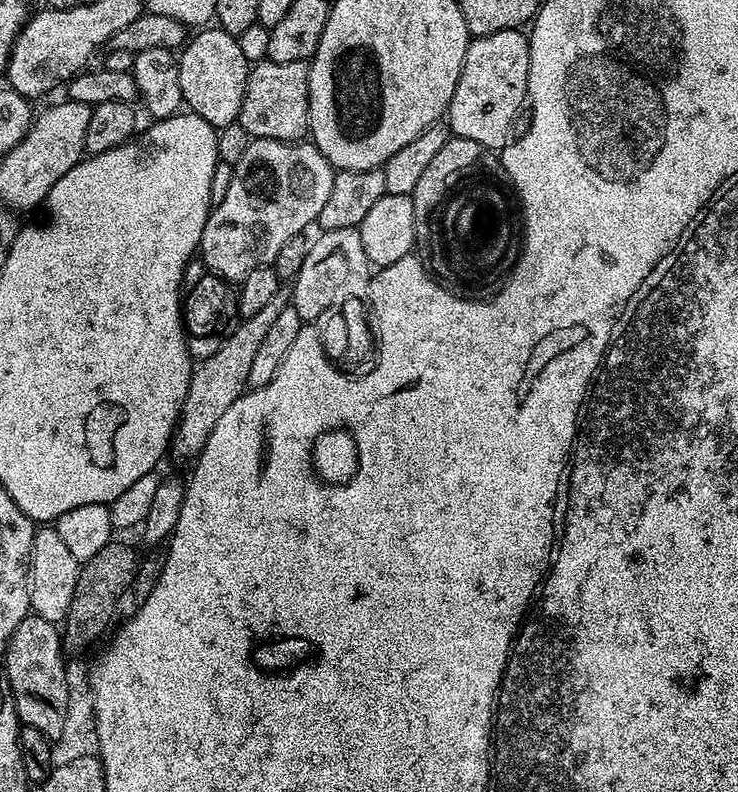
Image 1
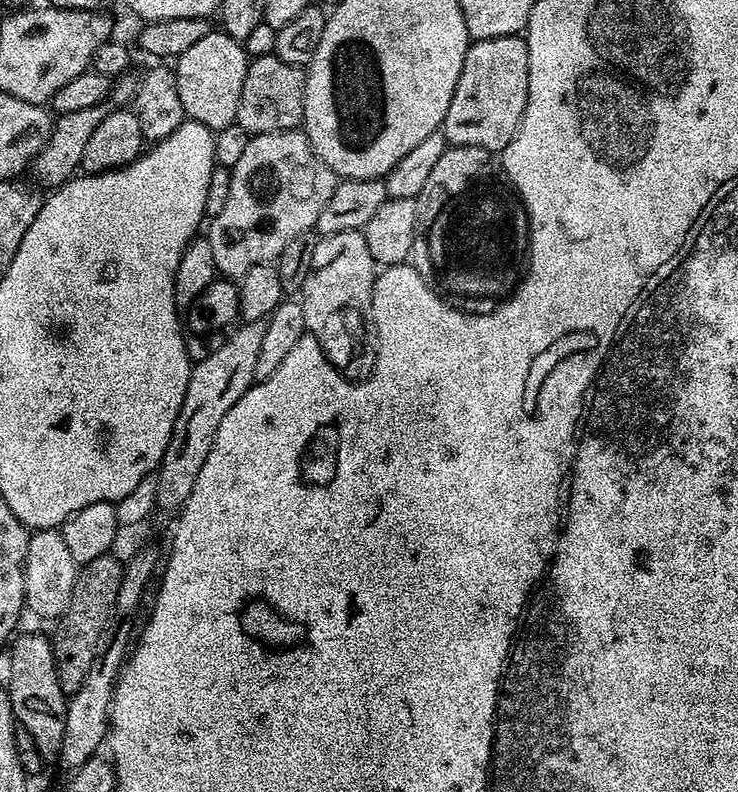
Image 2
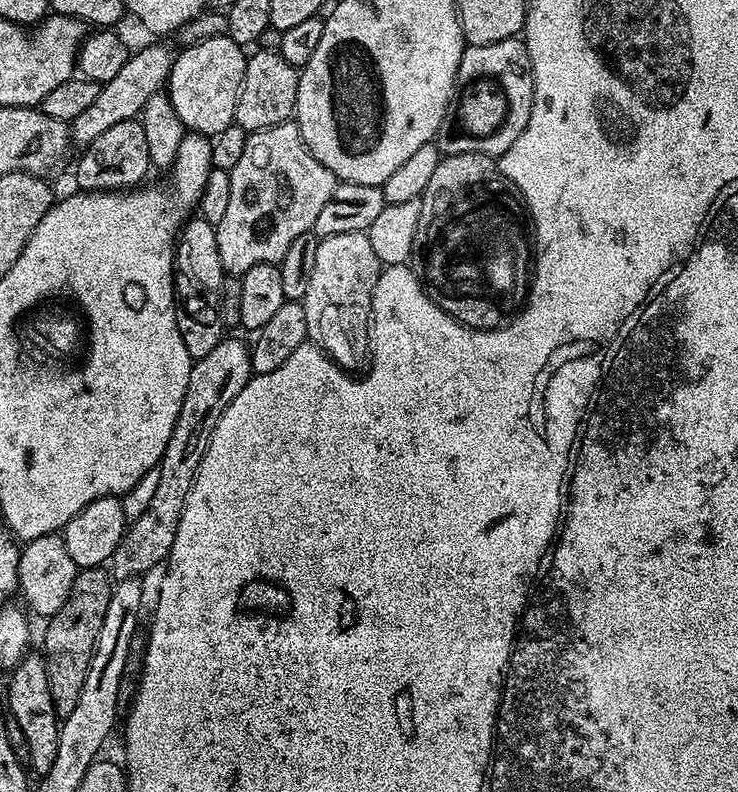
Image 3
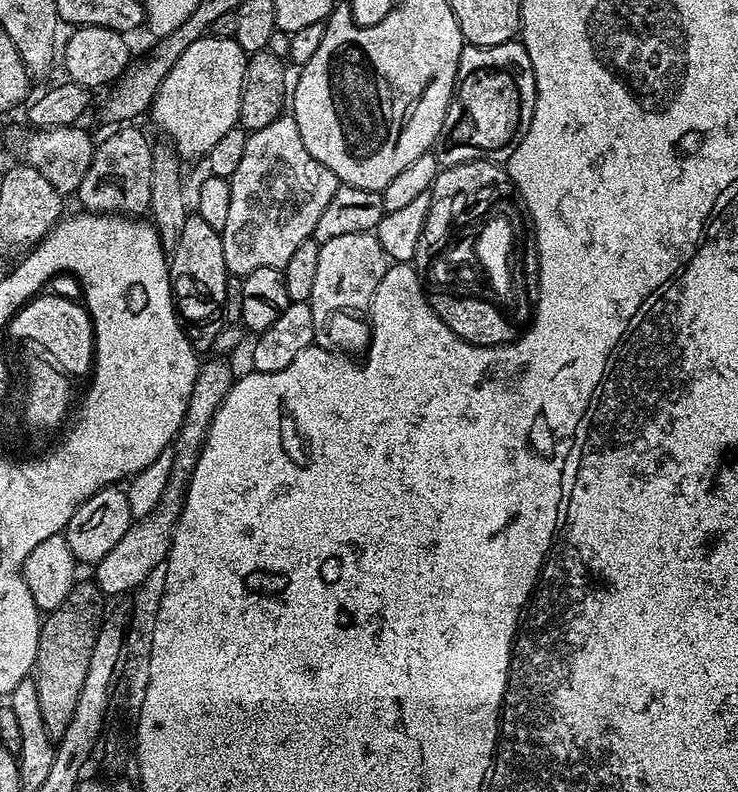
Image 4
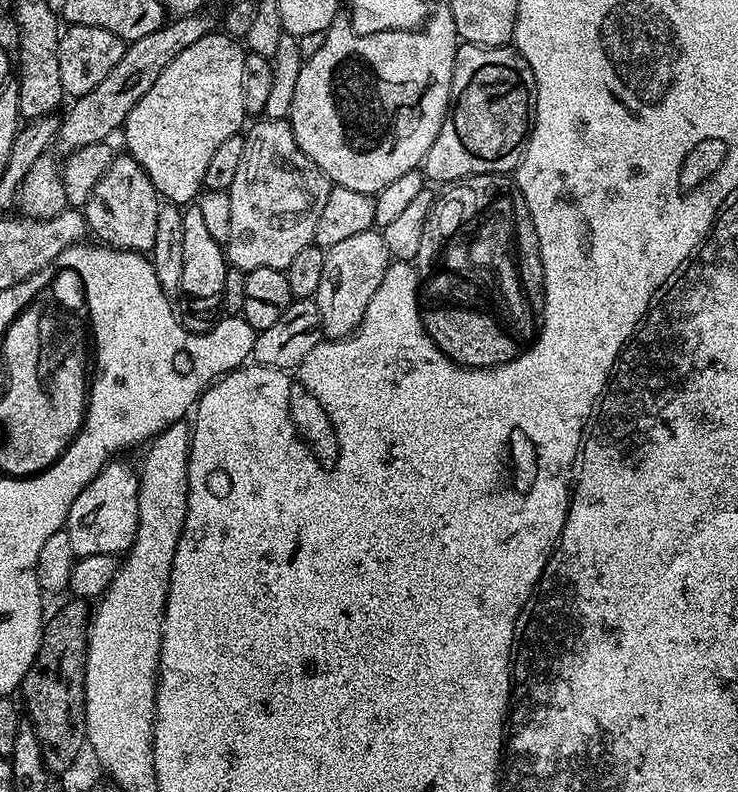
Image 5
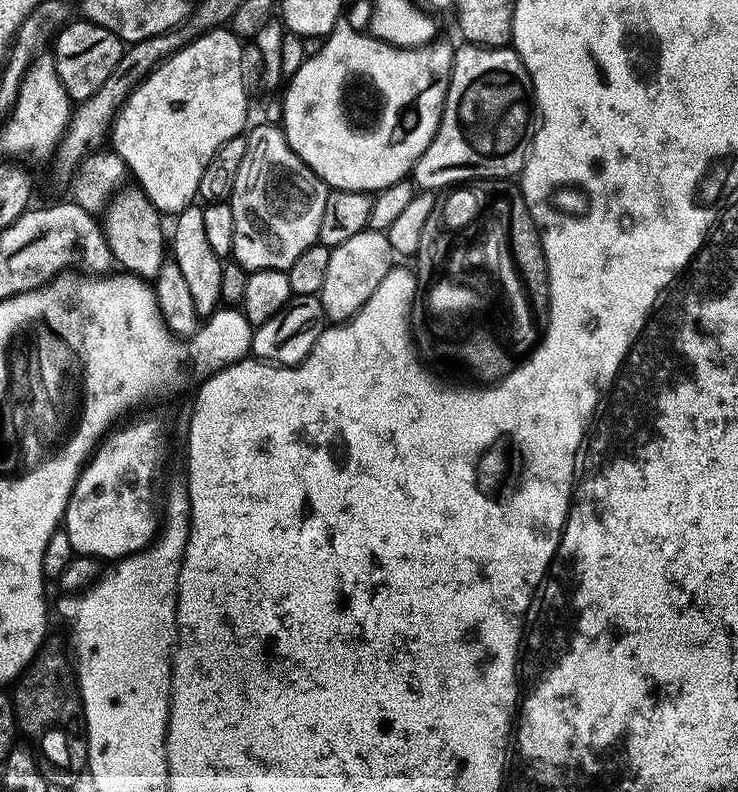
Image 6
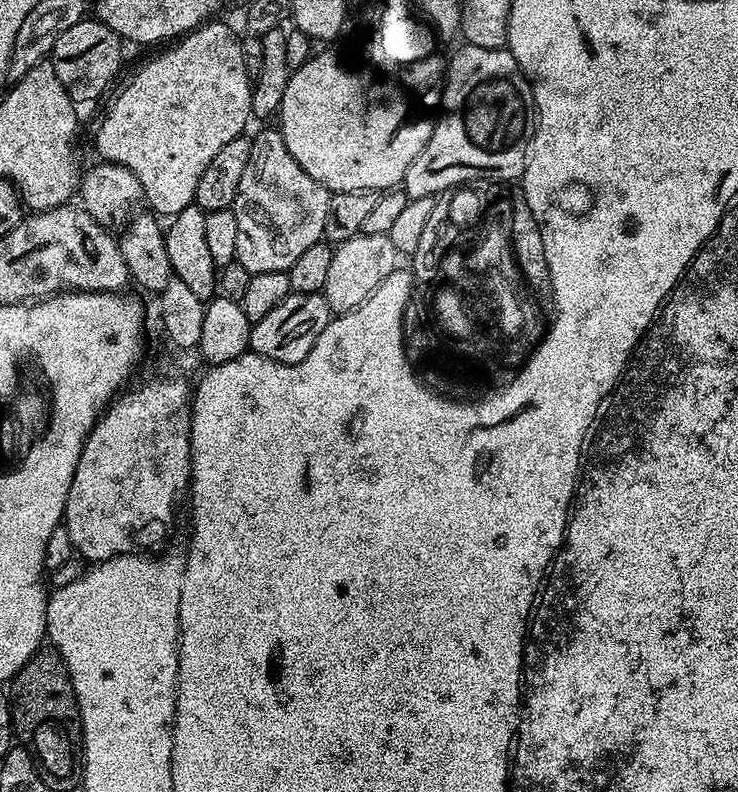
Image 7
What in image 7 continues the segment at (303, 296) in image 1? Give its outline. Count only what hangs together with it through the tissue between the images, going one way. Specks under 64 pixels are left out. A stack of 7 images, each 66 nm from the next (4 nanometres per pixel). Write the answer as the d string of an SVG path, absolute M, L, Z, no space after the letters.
M361 234L335 245L323 291L333 313L349 312L366 302L366 298L370 298L370 294L374 294L374 290L378 290L378 286L382 286L382 282L386 282L386 278L397 271L396 259L396 247L387 234Z

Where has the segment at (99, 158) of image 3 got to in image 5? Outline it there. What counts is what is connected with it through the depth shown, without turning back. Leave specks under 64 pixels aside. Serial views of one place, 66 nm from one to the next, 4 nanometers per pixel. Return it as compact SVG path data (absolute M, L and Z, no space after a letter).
M113 155L110 166L94 186L90 198L82 209L84 223L97 241L110 248L122 248L151 253L154 234L158 231L158 214L162 210L162 200L150 182L146 170L133 156Z

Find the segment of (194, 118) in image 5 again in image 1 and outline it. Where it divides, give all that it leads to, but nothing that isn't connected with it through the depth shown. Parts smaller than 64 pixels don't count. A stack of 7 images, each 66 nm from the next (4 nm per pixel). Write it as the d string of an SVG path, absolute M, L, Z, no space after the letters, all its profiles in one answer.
M208 26L197 32L200 33L194 38L192 36L179 53L178 82L182 86L184 104L213 128L221 130L228 124L237 123L242 98L246 94L250 61L246 54L242 54L239 39L219 26Z

